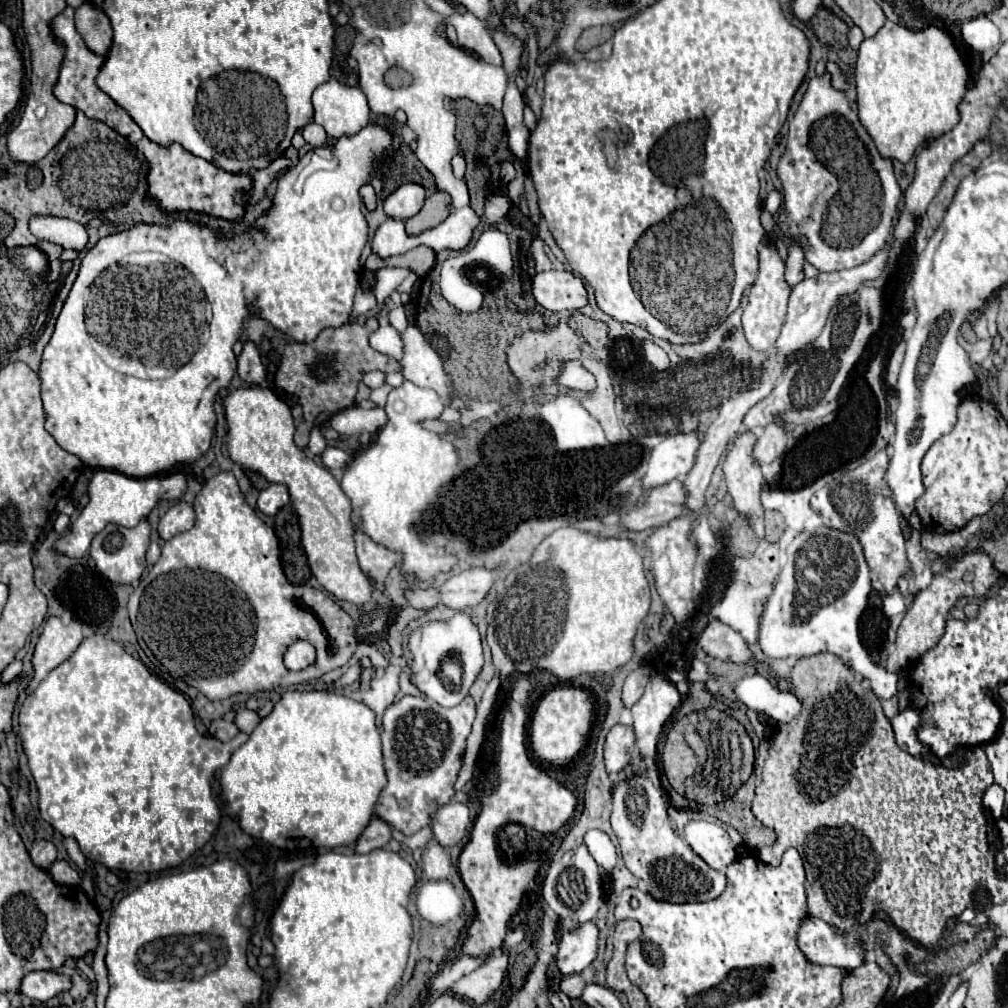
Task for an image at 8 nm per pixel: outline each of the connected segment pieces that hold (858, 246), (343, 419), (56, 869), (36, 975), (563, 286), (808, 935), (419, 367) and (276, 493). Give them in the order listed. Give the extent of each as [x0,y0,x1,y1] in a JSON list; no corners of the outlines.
[[778,73,902,269],[324,407,388,433],[50,861,80,885],[18,971,70,1001],[532,271,588,311],[798,917,862,969],[400,329,448,397],[258,483,290,515]]

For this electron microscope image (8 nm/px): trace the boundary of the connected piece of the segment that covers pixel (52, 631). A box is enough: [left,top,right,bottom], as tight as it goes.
[26,617,84,693]

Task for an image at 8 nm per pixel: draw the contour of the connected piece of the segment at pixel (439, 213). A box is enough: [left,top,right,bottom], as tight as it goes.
[406,191,452,235]

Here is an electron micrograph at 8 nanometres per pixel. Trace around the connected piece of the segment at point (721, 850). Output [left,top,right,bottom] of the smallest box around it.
[684,821,736,871]

